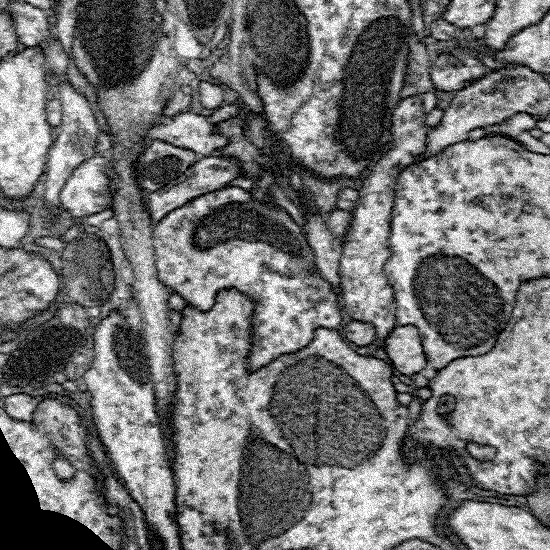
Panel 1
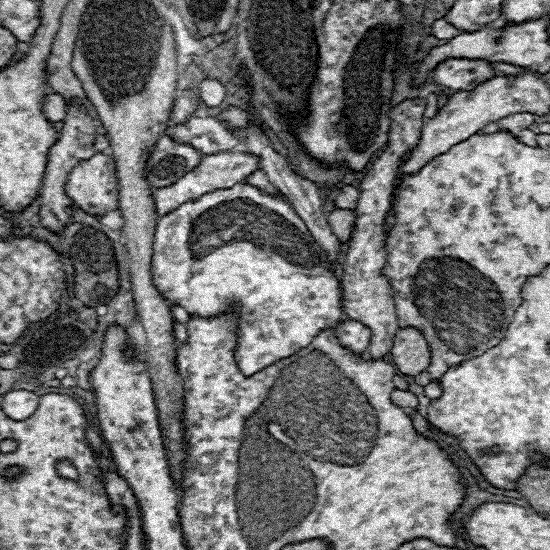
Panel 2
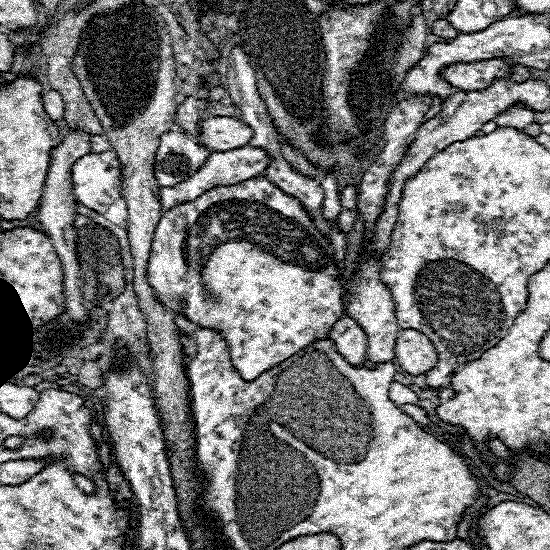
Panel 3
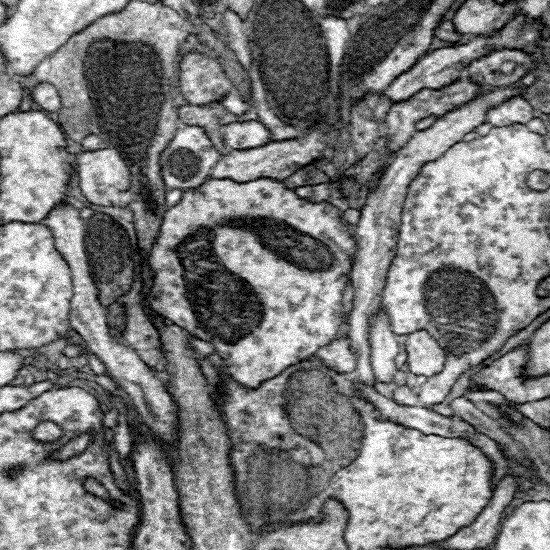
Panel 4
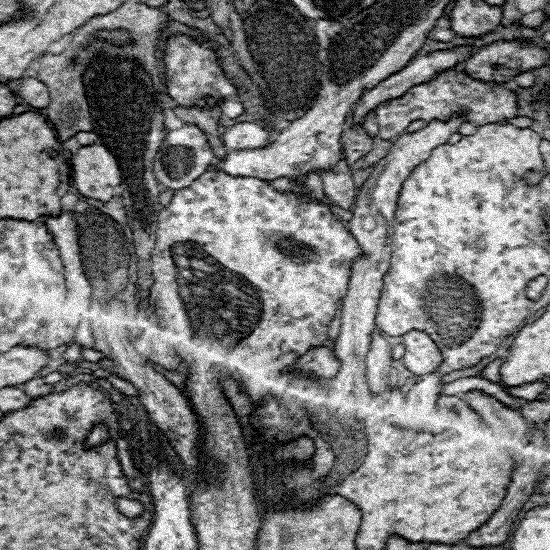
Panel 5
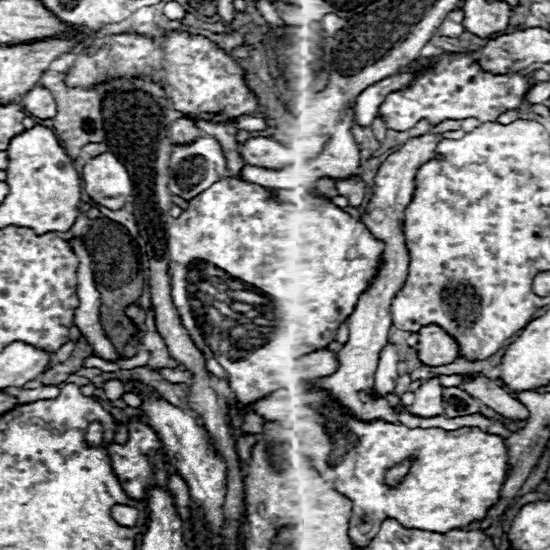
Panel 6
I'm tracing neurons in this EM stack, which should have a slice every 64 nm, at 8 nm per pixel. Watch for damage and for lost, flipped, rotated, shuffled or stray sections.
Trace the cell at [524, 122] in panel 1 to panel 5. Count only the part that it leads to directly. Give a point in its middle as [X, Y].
[451, 93]

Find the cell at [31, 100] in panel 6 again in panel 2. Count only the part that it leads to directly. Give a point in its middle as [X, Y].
[55, 107]

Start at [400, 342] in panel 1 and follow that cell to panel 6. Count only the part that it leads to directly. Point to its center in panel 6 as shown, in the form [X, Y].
[436, 348]

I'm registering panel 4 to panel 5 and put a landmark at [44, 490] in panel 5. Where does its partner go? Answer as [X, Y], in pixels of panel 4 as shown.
[35, 488]

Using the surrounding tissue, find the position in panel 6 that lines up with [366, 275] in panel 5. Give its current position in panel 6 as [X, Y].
[375, 269]

